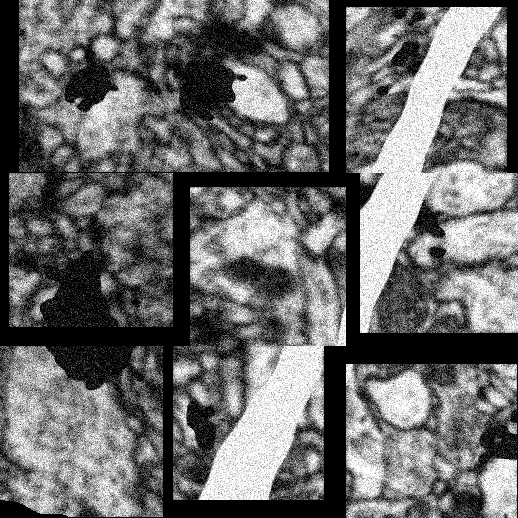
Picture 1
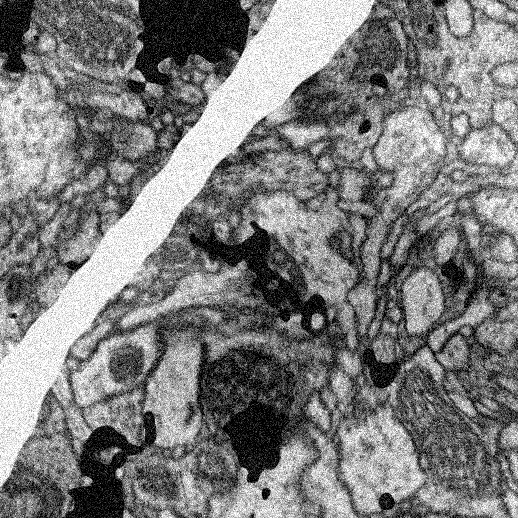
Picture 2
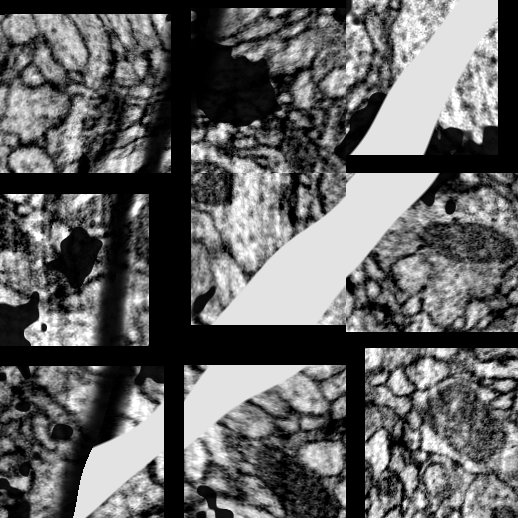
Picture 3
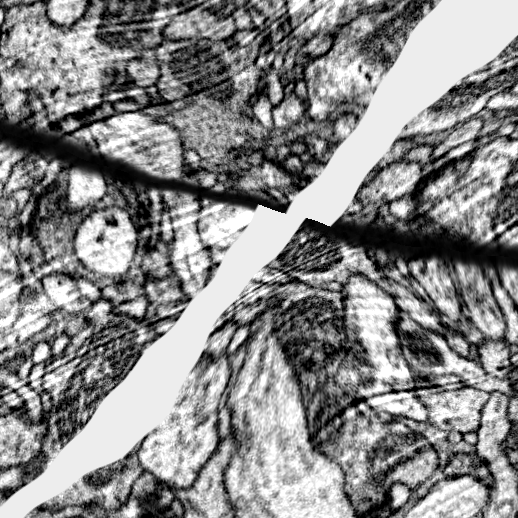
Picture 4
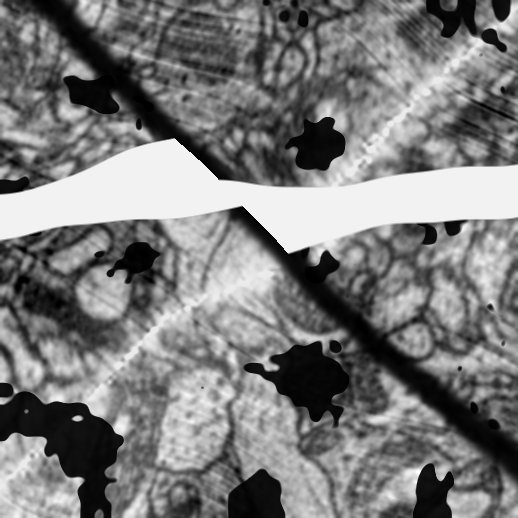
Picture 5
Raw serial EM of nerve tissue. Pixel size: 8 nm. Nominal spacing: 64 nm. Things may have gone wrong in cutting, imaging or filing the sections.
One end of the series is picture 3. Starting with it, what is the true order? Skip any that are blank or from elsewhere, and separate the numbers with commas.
3, 5, 4, 2, 1

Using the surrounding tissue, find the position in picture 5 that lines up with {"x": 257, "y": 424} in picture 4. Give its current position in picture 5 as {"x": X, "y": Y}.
{"x": 261, "y": 430}

